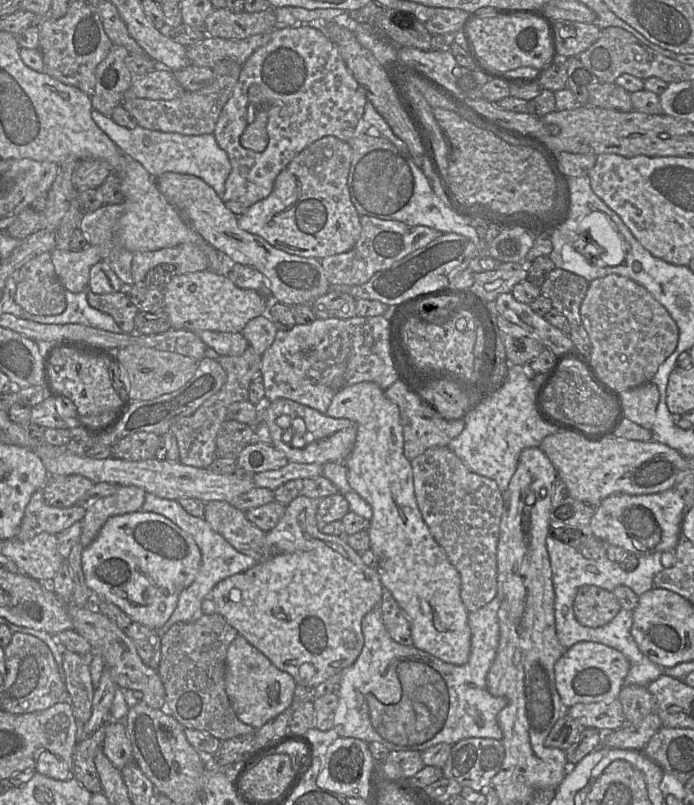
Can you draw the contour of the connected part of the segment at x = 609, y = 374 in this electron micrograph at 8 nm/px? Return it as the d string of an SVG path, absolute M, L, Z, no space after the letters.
M610 274L590 281L580 305L580 316L591 341L589 360L595 372L604 383L619 392L652 381L659 366L678 344L678 326L665 307L645 287L624 276Z

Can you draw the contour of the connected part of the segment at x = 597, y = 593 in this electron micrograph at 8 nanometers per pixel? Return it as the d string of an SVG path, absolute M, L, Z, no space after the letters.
M595 585L579 587L573 602L573 611L578 622L592 628L610 622L621 608L611 591Z

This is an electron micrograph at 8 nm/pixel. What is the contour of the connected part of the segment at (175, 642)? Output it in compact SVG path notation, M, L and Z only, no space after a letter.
M218 613L203 614L189 623L175 623L161 638L161 659L158 674L165 690L165 708L184 728L207 732L220 741L254 733L256 729L236 716L225 691L226 654L231 642L238 636L235 628Z

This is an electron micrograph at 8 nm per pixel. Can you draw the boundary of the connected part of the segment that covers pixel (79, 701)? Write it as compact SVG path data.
M58 644L58 651L61 654L65 688L72 699L72 711L78 729L78 722L85 724L91 716L94 686L91 682L89 665L93 654L90 652L86 655L79 655L61 644Z

